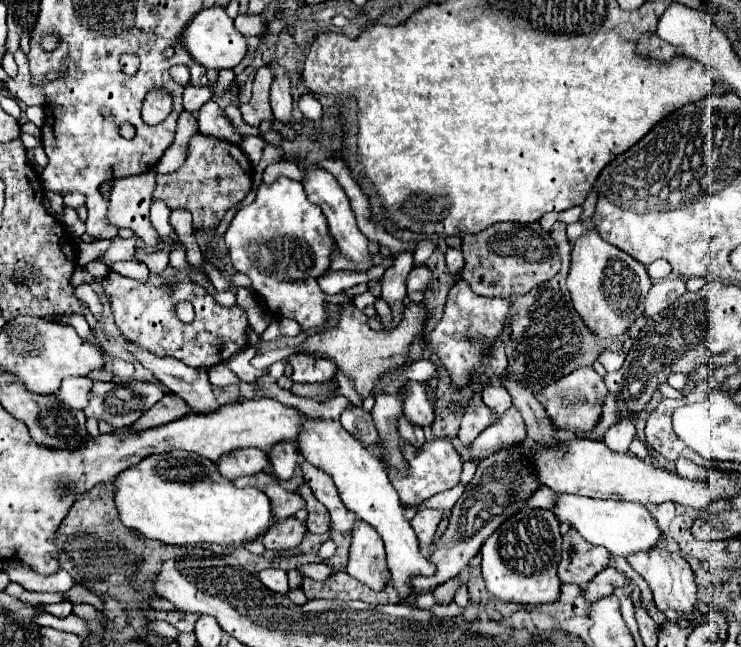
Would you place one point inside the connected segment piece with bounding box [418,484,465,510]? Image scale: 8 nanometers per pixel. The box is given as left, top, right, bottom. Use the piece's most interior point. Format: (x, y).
(445, 500)

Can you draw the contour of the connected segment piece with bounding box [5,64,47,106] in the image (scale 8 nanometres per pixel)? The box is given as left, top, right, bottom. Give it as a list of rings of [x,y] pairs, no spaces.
[[[21,64],[19,74],[15,78],[11,78],[9,82],[5,82],[5,88],[9,90],[9,94],[15,100],[25,102],[27,106],[33,106],[33,104],[43,106],[47,102],[43,86],[37,86],[37,84],[31,82],[31,72],[29,72],[27,64]]]

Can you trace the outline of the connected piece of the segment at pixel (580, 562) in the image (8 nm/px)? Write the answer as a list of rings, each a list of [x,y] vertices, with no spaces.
[[[575,528],[563,536],[563,558],[559,562],[559,578],[563,584],[577,584],[585,588],[603,568],[609,566],[609,550],[591,546]]]

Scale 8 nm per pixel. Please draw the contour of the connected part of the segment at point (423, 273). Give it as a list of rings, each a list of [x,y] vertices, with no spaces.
[[[415,266],[407,278],[407,296],[413,304],[421,304],[423,302],[423,294],[431,284],[431,270],[427,266]]]

